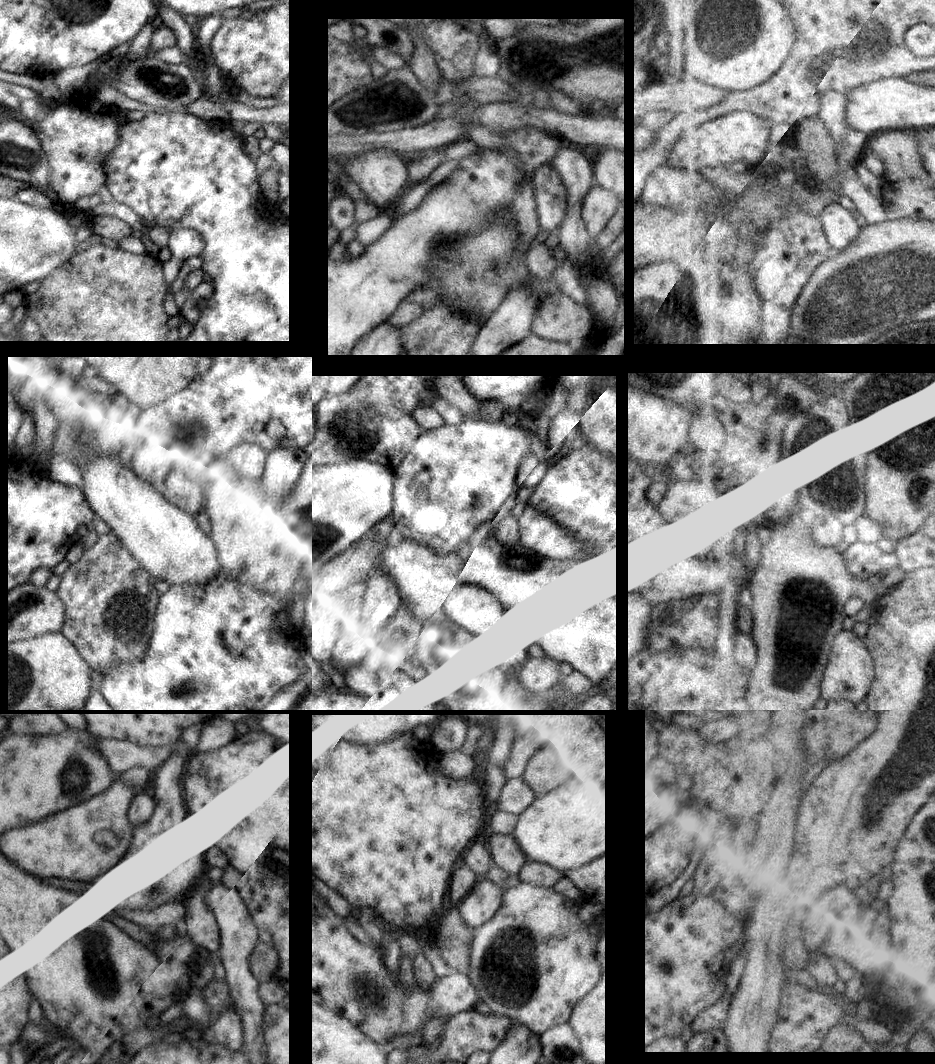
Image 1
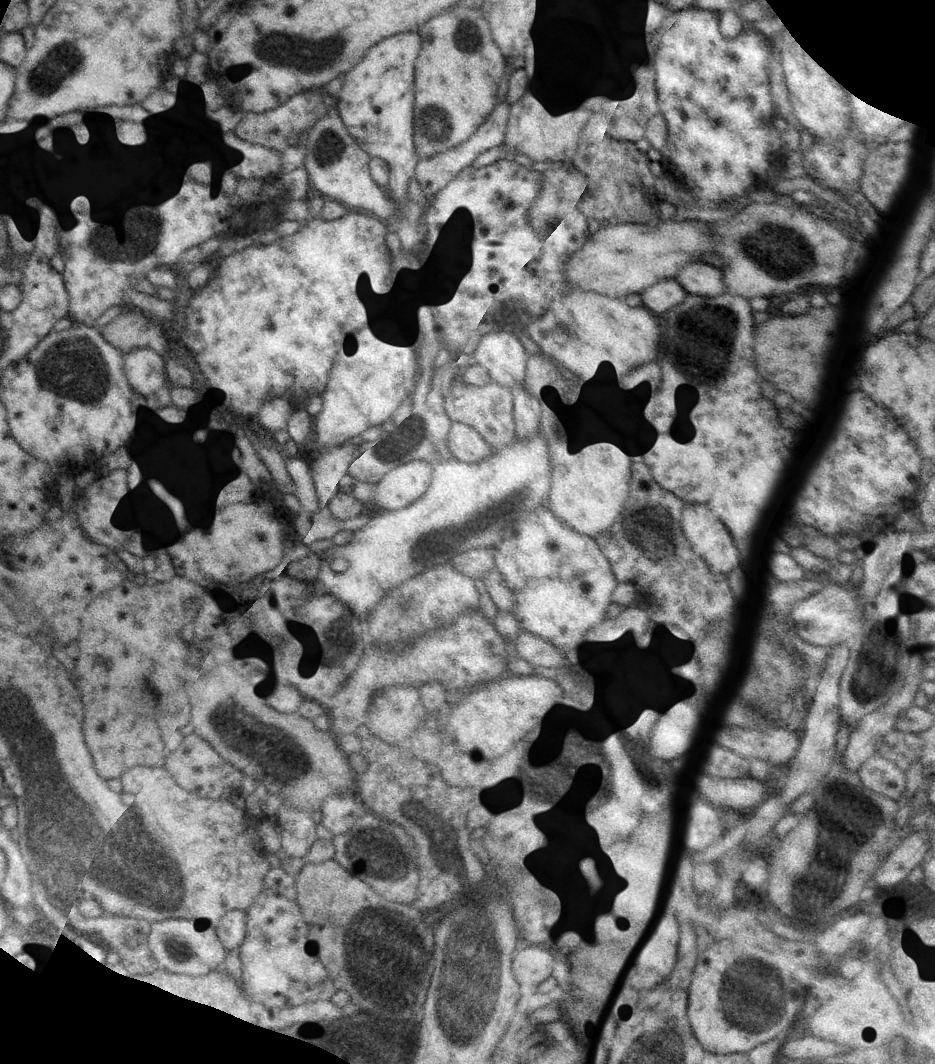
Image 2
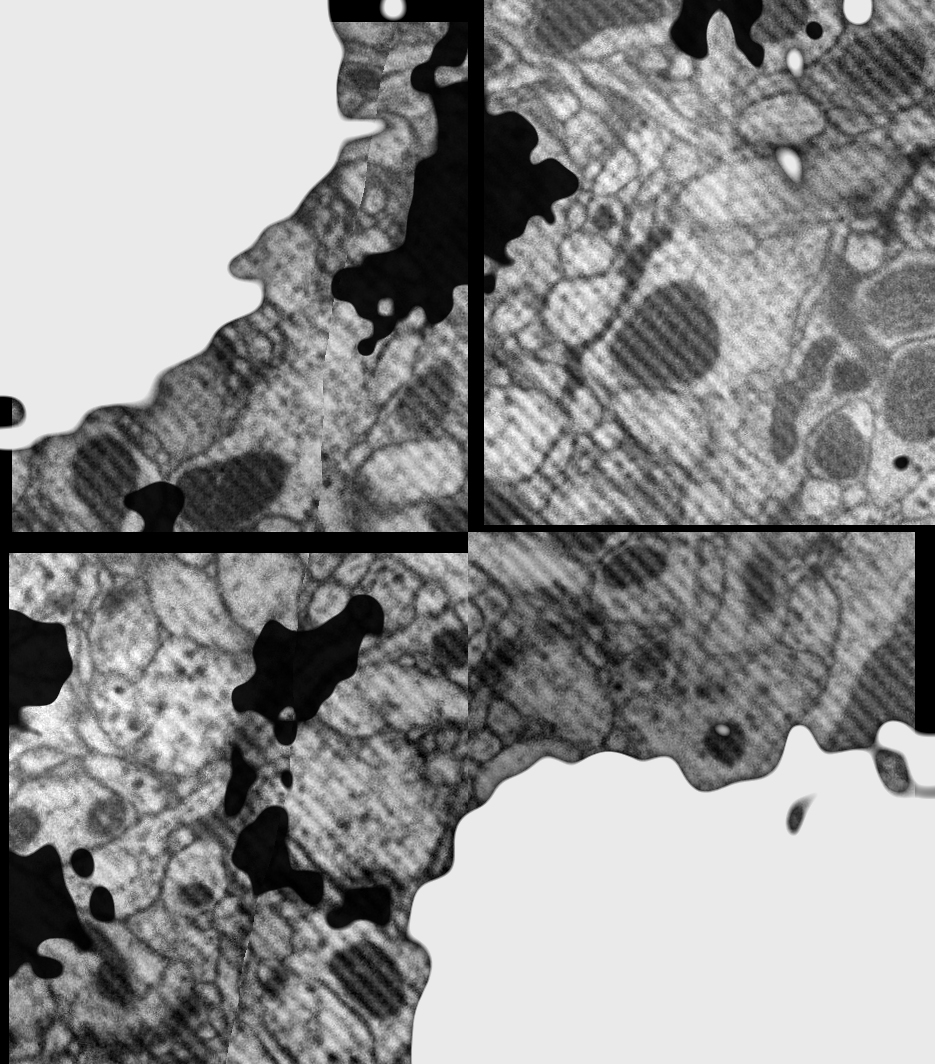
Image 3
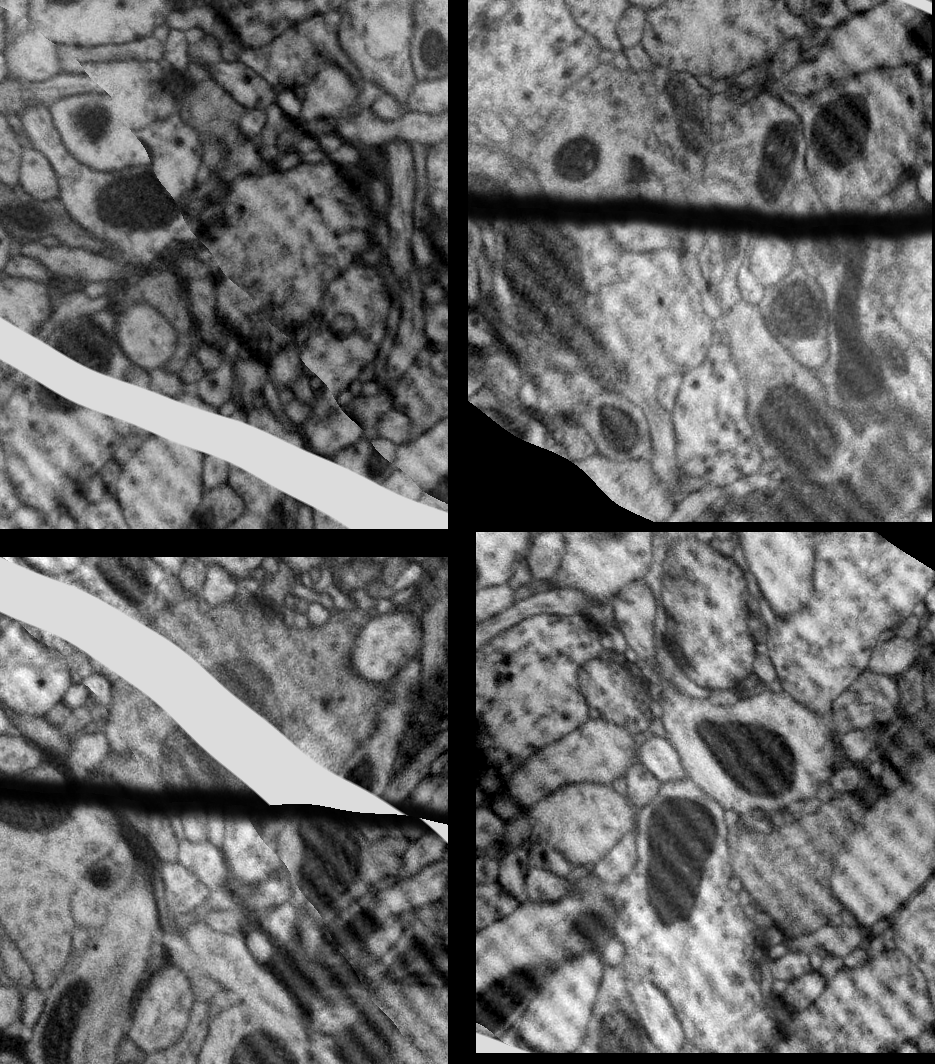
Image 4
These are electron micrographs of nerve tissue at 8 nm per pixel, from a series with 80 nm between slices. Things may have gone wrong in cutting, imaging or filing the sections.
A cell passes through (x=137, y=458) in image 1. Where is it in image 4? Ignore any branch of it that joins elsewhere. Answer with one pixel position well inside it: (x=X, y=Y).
(x=660, y=756)

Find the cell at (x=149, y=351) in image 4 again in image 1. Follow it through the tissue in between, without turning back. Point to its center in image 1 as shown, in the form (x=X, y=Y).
(x=477, y=909)

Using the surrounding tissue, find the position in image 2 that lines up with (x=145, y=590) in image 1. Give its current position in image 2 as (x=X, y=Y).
(x=598, y=216)

